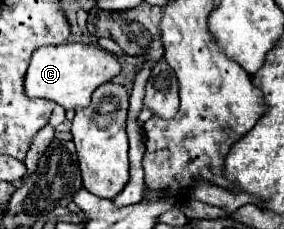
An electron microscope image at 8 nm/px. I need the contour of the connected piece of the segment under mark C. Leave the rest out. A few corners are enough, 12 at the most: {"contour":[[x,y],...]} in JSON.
{"contour":[[91,44],[33,52],[25,94],[65,110],[91,102],[121,72]]}

